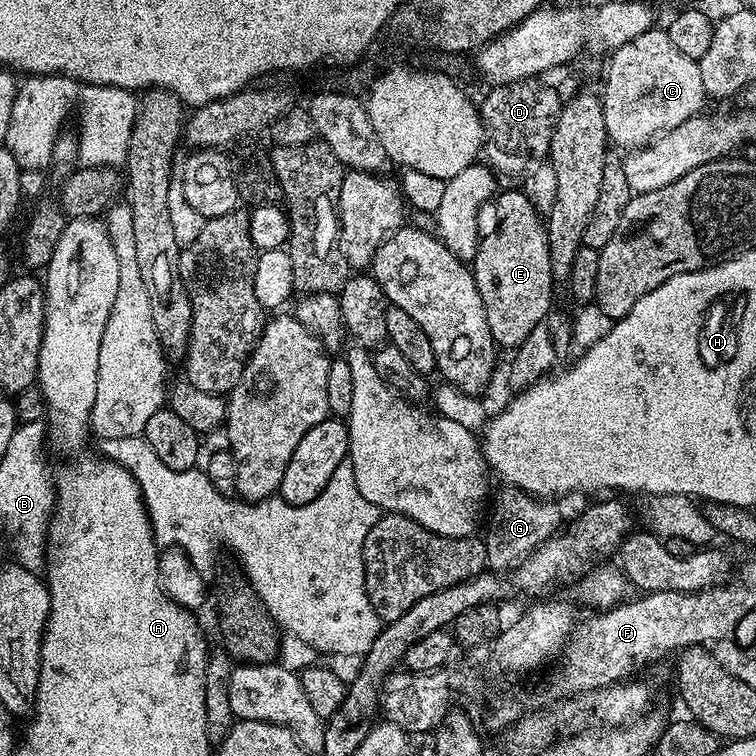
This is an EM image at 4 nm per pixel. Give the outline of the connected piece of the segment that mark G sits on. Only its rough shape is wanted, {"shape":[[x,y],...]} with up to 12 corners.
{"shape":[[505,489],[486,520],[485,563],[510,572],[557,533],[553,503]]}

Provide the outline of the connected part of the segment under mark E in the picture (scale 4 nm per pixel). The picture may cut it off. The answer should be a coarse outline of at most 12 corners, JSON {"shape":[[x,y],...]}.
{"shape":[[523,190],[495,197],[470,271],[497,345],[553,311],[548,229]]}

